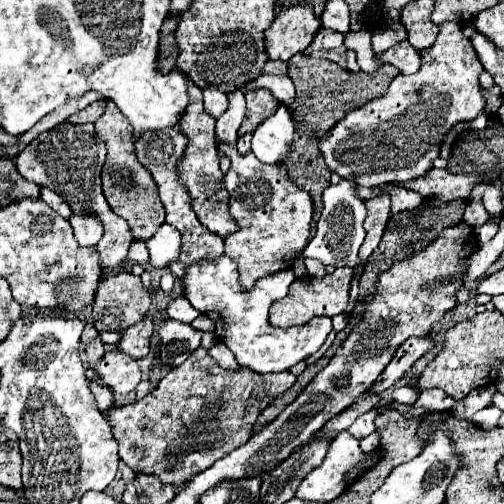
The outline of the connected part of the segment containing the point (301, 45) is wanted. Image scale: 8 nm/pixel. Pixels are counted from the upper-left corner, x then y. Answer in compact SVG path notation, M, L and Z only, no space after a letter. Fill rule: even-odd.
M290 7L290 9L278 11L272 27L264 33L268 57L272 61L288 61L290 57L294 57L296 53L302 53L310 45L312 35L318 29L320 29L320 19L314 15L314 11L310 7Z

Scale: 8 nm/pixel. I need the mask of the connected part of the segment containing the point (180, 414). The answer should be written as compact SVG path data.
M196 349L190 357L180 365L174 367L160 385L148 393L144 399L108 409L108 419L112 423L112 435L120 445L120 459L136 473L156 475L162 483L168 485L182 485L200 471L208 469L212 463L234 451L236 447L244 445L252 435L252 425L256 423L258 415L284 391L288 391L296 381L296 375L290 371L282 373L268 373L258 375L250 369L226 371L214 363L214 359L206 353L206 349Z

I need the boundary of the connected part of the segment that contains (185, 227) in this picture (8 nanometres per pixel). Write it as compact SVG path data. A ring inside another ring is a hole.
M170 127L170 129L164 129L164 131L154 131L154 133L146 133L142 139L138 139L134 145L136 145L136 157L138 161L152 173L158 189L160 189L160 199L164 203L164 209L166 209L166 223L176 227L180 233L182 233L182 251L180 251L180 257L172 263L170 271L172 275L182 283L184 275L186 275L186 269L190 265L196 265L200 261L212 261L212 259L218 259L222 253L224 253L224 241L220 235L208 231L198 219L196 219L196 213L192 211L190 207L190 195L188 191L178 183L176 179L176 161L182 157L182 151L186 147L186 139L184 135L176 129L176 127Z

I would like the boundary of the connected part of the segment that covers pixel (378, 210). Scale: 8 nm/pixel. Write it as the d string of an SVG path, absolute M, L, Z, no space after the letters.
M382 195L382 197L374 197L370 201L366 201L368 207L368 215L364 221L364 229L366 229L366 239L360 247L360 269L364 269L368 257L372 255L374 247L380 243L384 227L388 223L388 215L390 215L390 197Z

